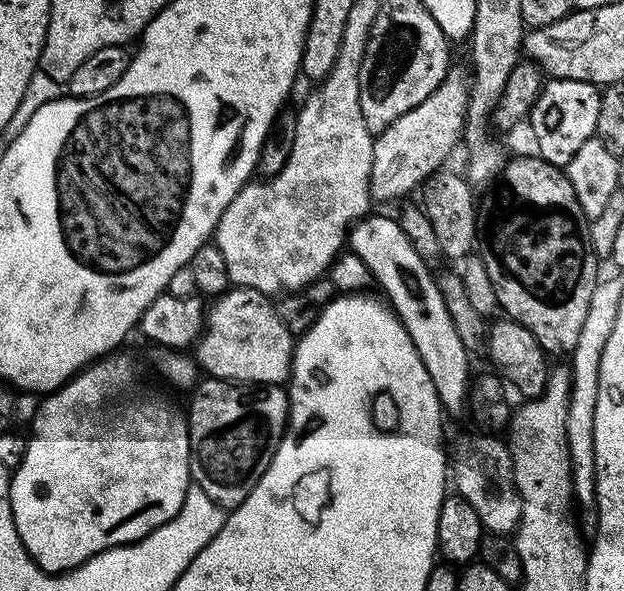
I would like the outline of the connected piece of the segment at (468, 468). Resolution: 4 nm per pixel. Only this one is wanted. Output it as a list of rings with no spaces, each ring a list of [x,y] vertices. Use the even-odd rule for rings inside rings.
[[[479,434],[464,435],[457,441],[456,452],[450,455],[450,483],[456,486],[455,494],[474,505],[474,513],[478,513],[485,532],[507,536],[515,532],[522,517],[512,449],[495,434]]]

